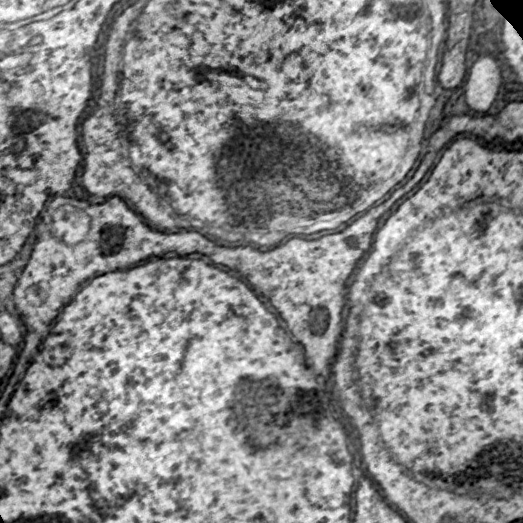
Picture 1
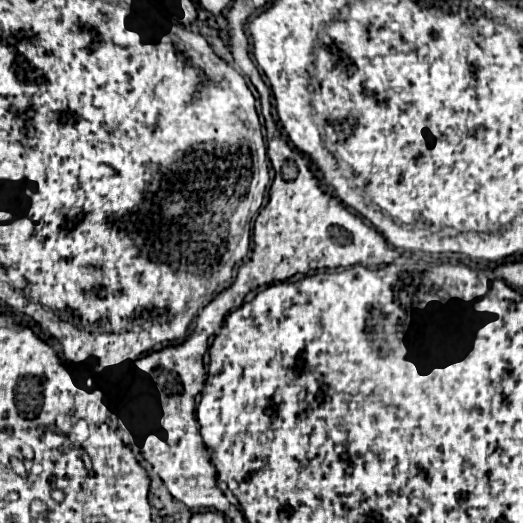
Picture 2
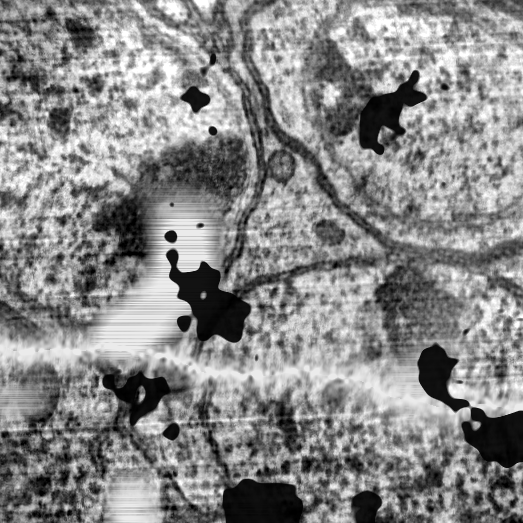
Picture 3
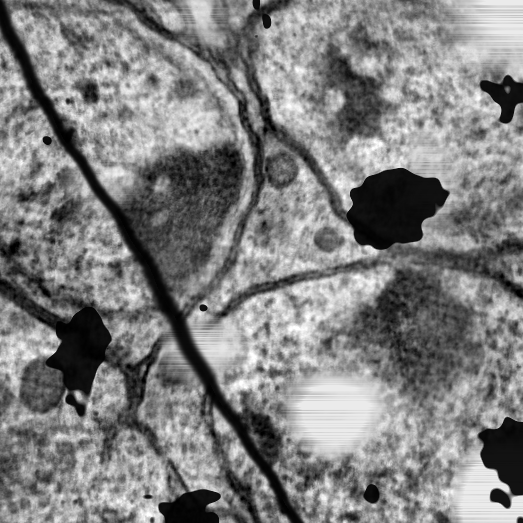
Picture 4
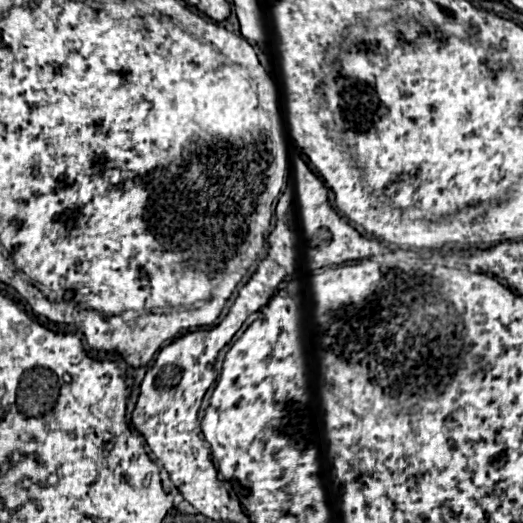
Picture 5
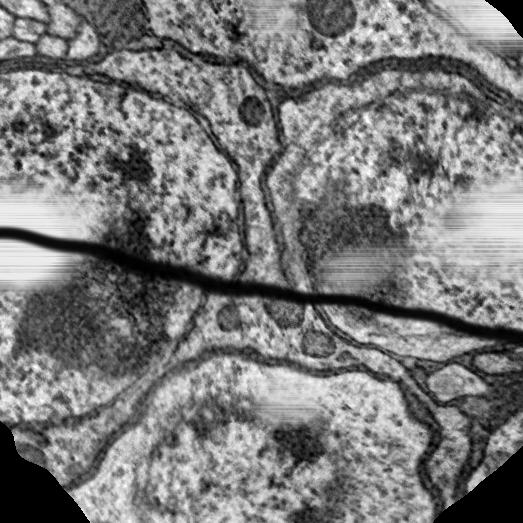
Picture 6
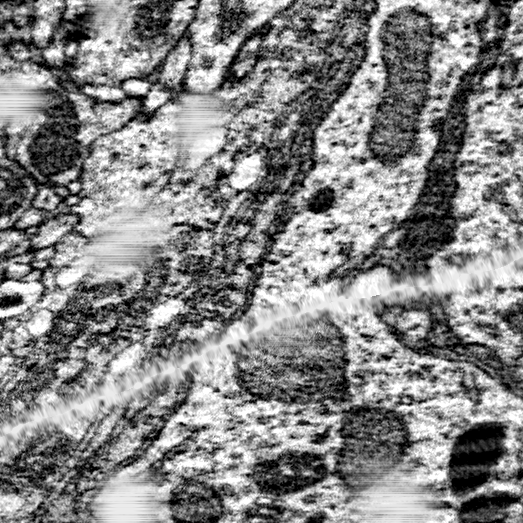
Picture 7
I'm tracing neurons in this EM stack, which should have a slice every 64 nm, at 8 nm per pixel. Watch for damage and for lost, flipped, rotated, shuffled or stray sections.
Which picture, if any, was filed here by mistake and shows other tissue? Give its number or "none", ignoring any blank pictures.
7

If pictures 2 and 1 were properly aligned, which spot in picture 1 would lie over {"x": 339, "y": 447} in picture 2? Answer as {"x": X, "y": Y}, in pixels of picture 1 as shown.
{"x": 132, "y": 415}

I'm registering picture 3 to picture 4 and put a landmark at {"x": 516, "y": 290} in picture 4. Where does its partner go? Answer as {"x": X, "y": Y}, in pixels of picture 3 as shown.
{"x": 511, "y": 285}

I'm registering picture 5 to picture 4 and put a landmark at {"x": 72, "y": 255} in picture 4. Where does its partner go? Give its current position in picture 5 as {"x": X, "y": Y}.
{"x": 72, "y": 259}

